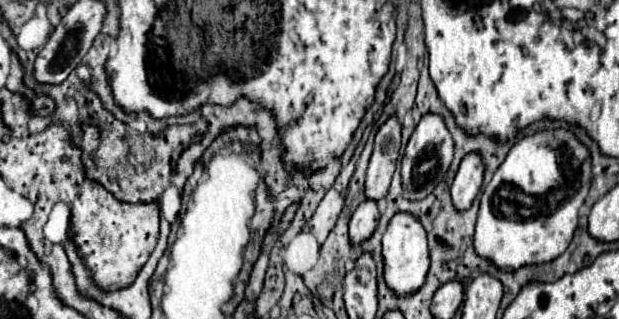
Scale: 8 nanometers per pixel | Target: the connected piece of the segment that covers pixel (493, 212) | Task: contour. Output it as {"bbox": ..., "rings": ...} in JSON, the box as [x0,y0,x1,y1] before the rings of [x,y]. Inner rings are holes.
{"bbox":[475,129,591,271],"rings":[[[555,129],[543,131],[531,137],[523,137],[513,145],[507,159],[495,171],[491,183],[481,195],[481,207],[475,227],[475,253],[485,257],[501,271],[517,271],[527,265],[539,265],[557,259],[573,239],[577,229],[579,207],[591,185],[591,157],[585,145],[581,145],[571,131]]]}

